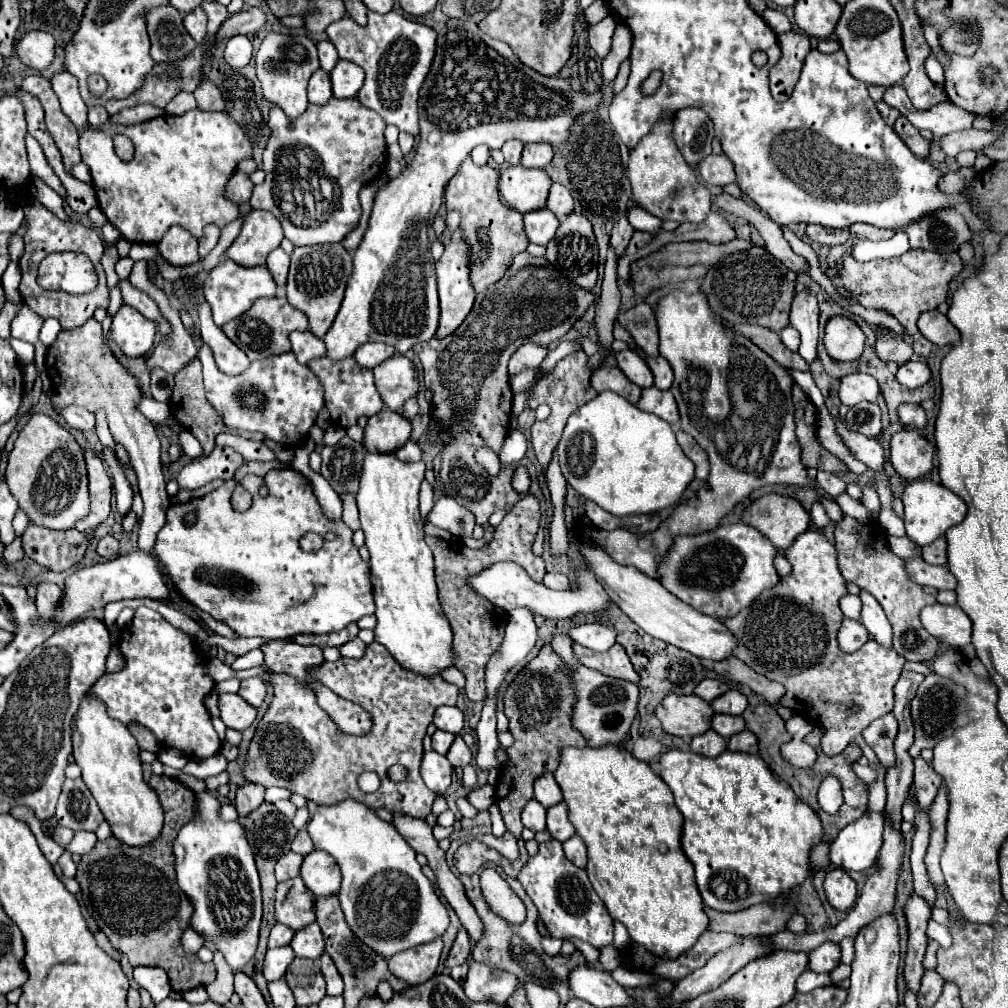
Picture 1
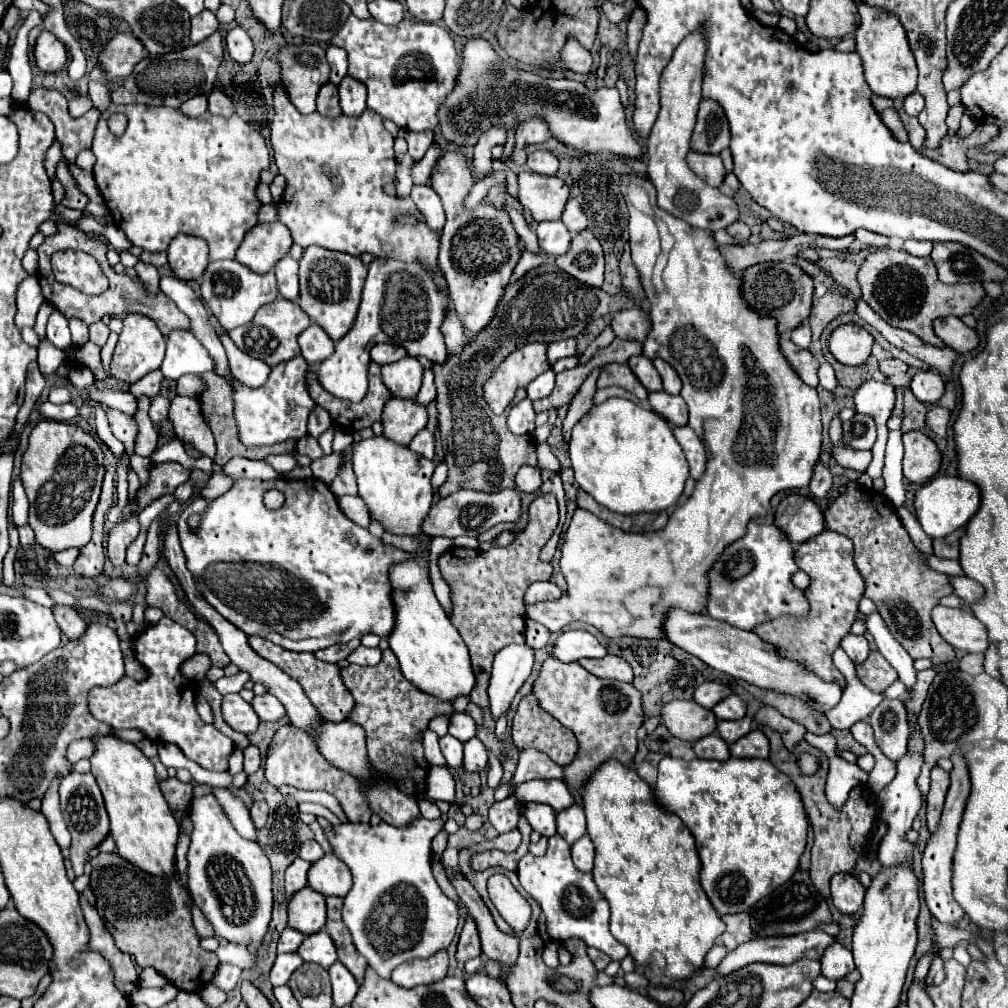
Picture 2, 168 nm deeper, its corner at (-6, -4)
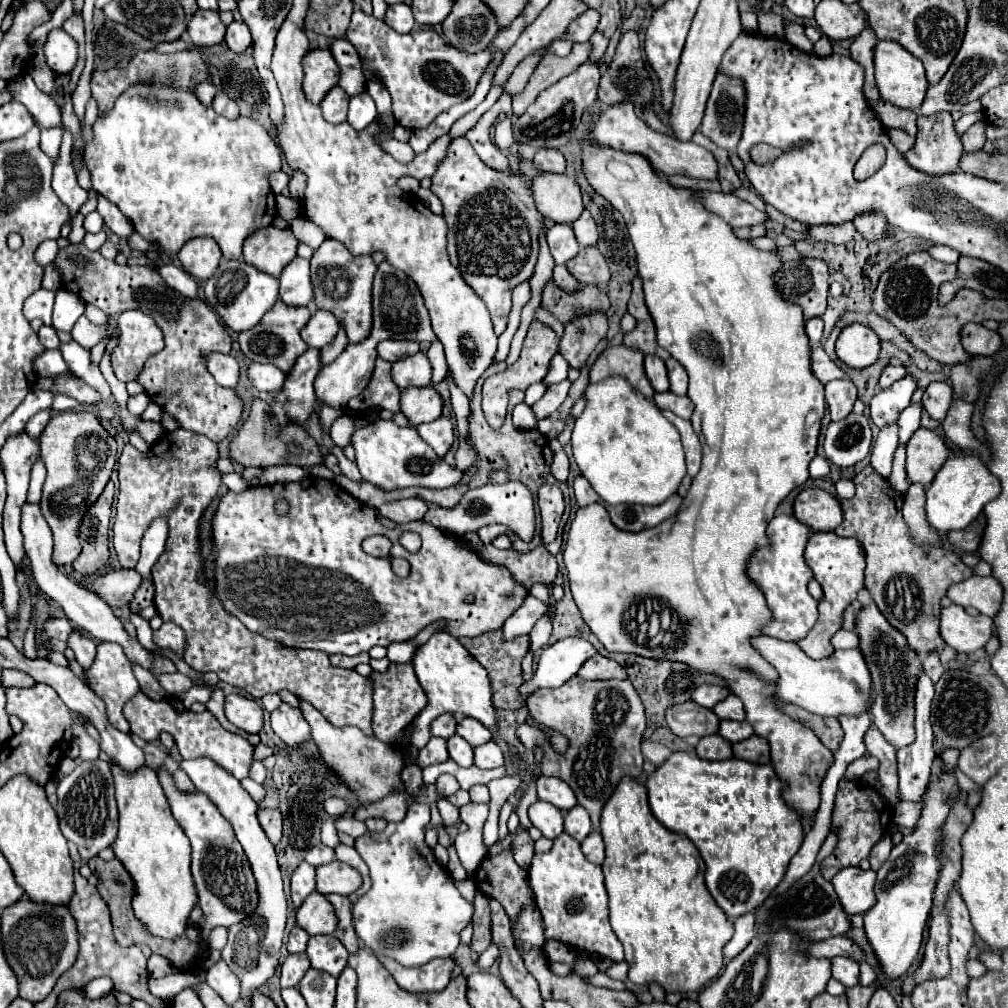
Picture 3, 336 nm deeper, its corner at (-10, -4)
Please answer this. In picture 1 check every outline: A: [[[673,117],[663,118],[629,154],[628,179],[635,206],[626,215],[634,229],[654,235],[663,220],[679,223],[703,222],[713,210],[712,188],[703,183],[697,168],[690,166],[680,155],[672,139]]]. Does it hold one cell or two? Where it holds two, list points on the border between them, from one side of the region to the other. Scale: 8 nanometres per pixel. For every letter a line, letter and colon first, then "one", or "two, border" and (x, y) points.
A: two, border (635, 205), (649, 212), (662, 220)

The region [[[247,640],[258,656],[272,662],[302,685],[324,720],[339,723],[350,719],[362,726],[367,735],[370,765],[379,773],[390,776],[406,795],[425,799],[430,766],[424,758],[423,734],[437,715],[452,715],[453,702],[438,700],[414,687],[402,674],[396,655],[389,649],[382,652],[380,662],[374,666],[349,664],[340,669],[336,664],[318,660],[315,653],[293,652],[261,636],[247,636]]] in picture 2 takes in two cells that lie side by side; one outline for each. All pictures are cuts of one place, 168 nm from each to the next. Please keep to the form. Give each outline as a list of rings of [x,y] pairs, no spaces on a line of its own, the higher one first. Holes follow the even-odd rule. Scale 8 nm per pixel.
[[[247,636],[247,640],[258,656],[262,656],[262,658],[272,662],[272,664],[278,666],[280,670],[286,672],[288,676],[294,678],[302,685],[306,696],[310,698],[324,720],[339,723],[349,719],[349,714],[355,706],[355,701],[352,693],[343,683],[340,666],[318,660],[315,653],[293,652],[293,650],[282,648],[282,646],[277,646],[270,640],[266,640],[266,638],[261,638],[261,636]]]
[[[389,649],[382,652],[380,662],[374,666],[349,664],[341,669],[341,678],[355,701],[349,719],[366,732],[370,765],[390,776],[406,795],[425,799],[430,766],[424,758],[423,734],[437,715],[452,715],[453,702],[438,700],[414,687],[402,674],[396,655]]]

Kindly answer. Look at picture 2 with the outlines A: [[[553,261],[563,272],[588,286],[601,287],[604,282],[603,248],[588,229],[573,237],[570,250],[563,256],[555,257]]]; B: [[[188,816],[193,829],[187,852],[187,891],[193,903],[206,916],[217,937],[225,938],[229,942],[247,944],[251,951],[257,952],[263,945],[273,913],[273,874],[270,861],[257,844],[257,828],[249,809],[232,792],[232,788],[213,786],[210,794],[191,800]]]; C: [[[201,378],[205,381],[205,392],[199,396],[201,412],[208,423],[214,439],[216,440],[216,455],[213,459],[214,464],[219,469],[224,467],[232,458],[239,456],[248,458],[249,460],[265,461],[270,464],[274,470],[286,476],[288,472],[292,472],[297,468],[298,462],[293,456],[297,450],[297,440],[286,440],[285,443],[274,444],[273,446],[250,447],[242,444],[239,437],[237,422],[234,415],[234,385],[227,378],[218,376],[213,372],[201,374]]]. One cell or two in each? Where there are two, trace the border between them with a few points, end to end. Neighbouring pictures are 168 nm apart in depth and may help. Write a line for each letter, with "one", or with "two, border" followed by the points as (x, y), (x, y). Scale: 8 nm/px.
A: one
B: two, border (211, 792), (231, 825), (244, 838), (256, 843)
C: two, border (292, 455), (289, 453), (270, 454), (265, 460)

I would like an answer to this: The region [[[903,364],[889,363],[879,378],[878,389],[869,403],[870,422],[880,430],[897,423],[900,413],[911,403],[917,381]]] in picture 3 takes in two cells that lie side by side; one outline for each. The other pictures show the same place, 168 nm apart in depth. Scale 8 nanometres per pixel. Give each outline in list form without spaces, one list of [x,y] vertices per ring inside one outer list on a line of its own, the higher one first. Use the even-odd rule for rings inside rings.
[[[889,363],[882,371],[882,375],[879,378],[878,388],[886,389],[889,388],[890,385],[894,384],[901,378],[906,377],[908,375],[907,367],[903,364],[893,365]]]
[[[906,375],[886,389],[877,389],[869,403],[870,422],[880,430],[897,423],[900,413],[911,403],[917,389],[917,381],[912,375]]]

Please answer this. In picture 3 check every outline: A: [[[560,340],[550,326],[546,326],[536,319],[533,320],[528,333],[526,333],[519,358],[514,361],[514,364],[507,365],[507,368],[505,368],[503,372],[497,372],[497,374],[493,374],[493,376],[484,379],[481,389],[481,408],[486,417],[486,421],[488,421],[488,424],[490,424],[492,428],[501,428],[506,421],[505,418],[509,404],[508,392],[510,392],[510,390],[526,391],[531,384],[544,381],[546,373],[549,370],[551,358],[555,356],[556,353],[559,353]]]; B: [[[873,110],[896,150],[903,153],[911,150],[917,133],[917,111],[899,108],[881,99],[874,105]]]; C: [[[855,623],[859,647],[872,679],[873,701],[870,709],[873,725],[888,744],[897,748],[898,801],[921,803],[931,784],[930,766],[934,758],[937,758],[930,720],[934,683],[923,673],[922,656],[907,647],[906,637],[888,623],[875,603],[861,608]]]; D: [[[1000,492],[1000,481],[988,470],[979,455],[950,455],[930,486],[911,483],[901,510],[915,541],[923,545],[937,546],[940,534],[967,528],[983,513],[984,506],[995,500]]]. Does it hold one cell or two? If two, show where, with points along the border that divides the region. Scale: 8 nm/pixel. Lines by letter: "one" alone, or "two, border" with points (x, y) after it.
A: one
B: two, border (886, 130), (888, 128), (901, 127), (914, 137)
C: two, border (922, 673), (916, 678), (914, 684), (915, 738), (911, 743), (897, 749)
D: two, border (926, 487), (924, 489), (924, 512), (927, 522), (939, 534)

